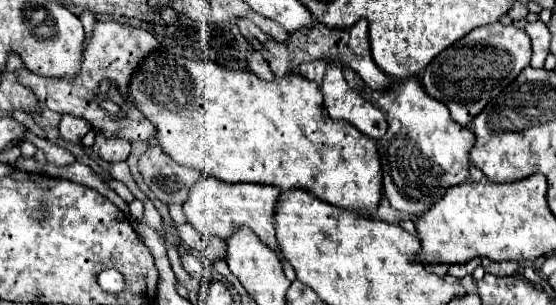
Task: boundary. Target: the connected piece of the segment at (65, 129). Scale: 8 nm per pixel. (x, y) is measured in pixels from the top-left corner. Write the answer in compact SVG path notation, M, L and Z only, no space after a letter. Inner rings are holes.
M64 115L60 121L60 135L62 135L62 139L66 139L70 143L80 143L88 131L90 131L90 127L84 119Z

